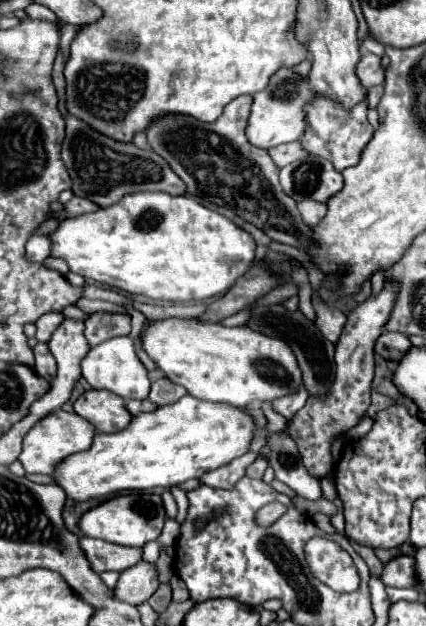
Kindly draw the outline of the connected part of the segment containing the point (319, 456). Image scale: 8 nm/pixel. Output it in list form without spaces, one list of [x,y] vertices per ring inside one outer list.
[[[388,280],[380,294],[370,296],[348,314],[344,330],[336,342],[336,380],[330,386],[330,394],[326,396],[326,400],[308,398],[306,406],[288,422],[288,432],[298,446],[304,468],[318,480],[330,476],[334,468],[330,442],[336,438],[336,434],[348,432],[352,426],[356,426],[370,406],[370,384],[374,378],[374,344],[382,334],[386,320],[390,320],[394,302],[398,300],[398,290],[400,282]]]

